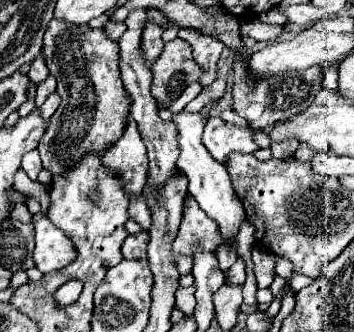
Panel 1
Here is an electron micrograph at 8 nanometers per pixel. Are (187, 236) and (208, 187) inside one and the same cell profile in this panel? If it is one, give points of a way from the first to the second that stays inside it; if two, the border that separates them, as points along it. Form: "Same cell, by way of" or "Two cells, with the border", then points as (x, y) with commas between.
Two cells, with the border (189, 195), (193, 196), (195, 203), (198, 203), (198, 206), (217, 224), (219, 237), (221, 237), (221, 245)

